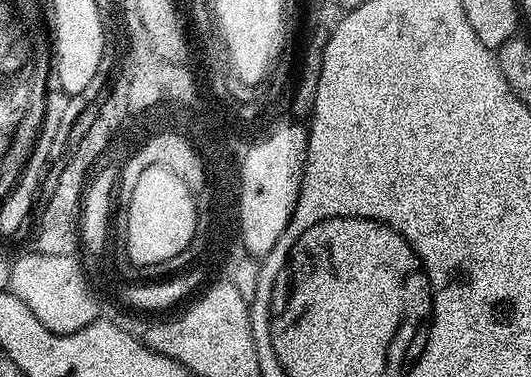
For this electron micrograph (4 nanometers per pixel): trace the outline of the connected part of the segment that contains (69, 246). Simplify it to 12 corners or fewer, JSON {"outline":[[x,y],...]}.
{"outline":[[125,79],[108,88],[97,123],[66,158],[40,208],[35,250],[74,257],[81,246],[86,167],[125,115]]}

